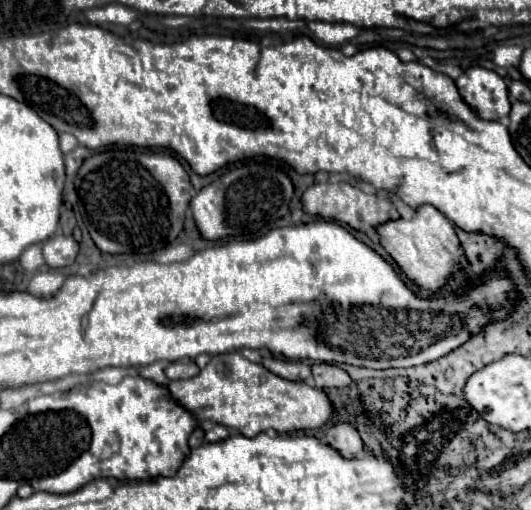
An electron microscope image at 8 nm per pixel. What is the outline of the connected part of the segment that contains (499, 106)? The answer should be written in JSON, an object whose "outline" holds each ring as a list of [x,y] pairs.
{"outline":[[[468,68],[456,78],[462,100],[484,120],[502,120],[510,114],[510,96],[505,80],[494,70]]]}

